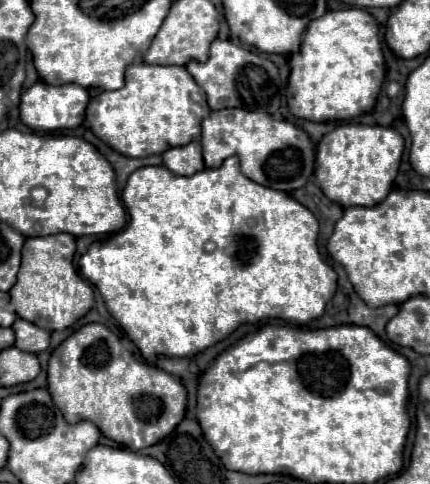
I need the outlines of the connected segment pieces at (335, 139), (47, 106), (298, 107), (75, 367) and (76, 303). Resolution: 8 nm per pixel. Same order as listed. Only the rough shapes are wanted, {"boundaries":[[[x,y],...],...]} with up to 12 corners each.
{"boundaries":[[[343,122],[318,143],[316,179],[342,207],[392,191],[404,139]],[[36,81],[20,119],[34,131],[76,129],[90,97],[76,83]],[[366,9],[310,21],[289,58],[288,109],[368,113],[385,62]],[[88,323],[54,349],[48,391],[138,451],[184,419],[186,389]],[[74,237],[26,239],[10,307],[46,331],[92,309]]]}

